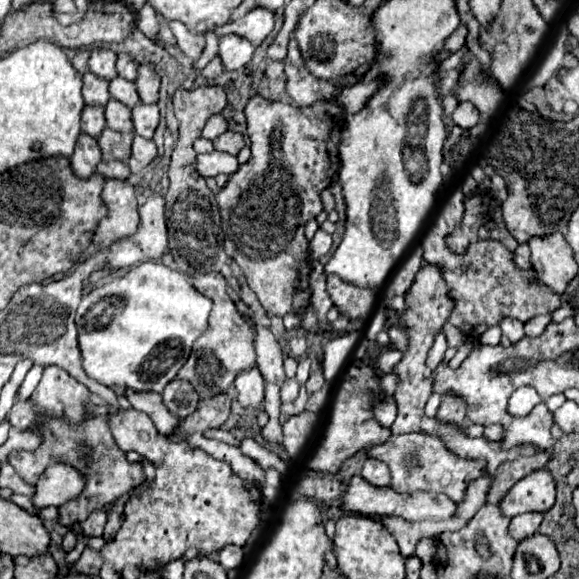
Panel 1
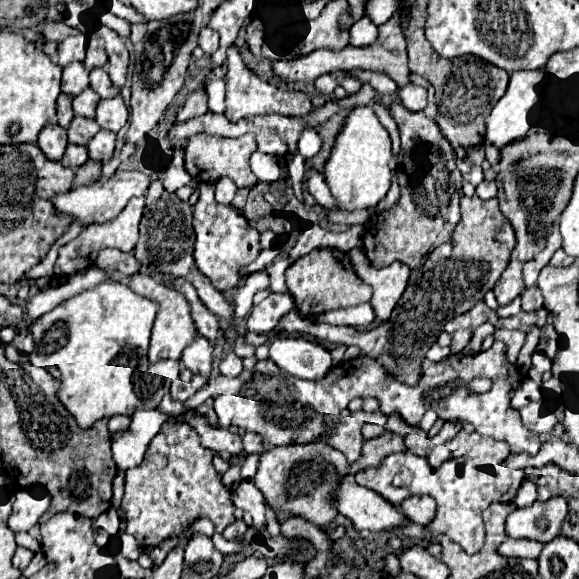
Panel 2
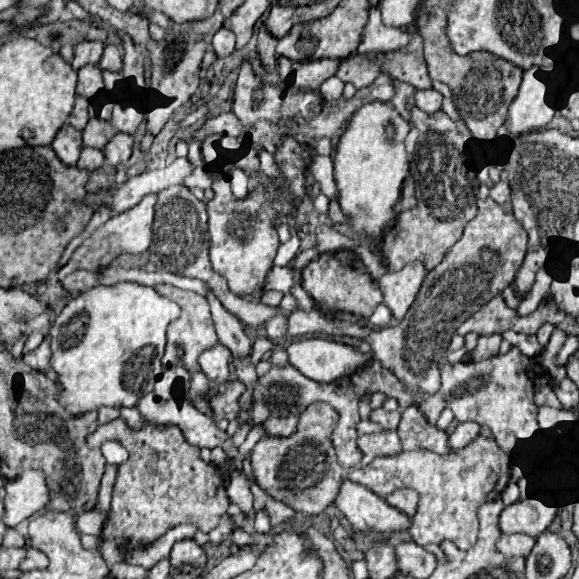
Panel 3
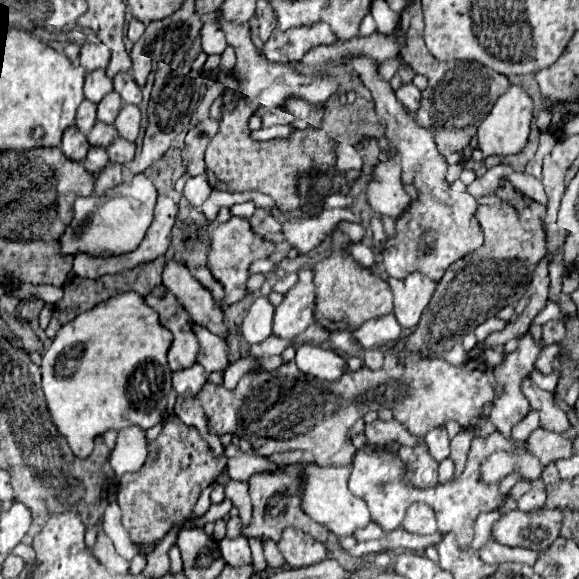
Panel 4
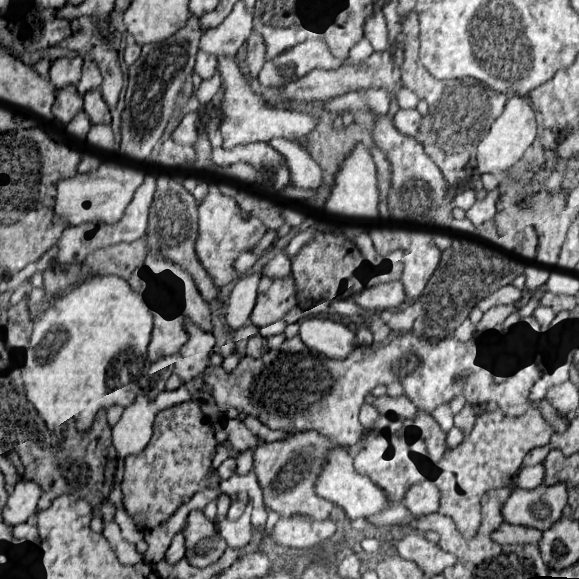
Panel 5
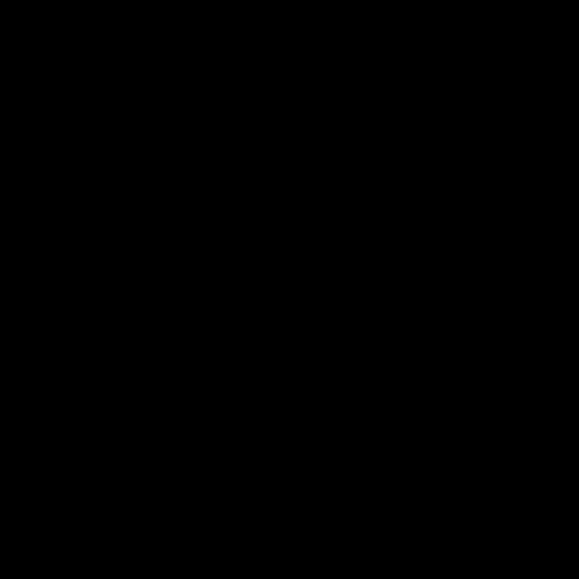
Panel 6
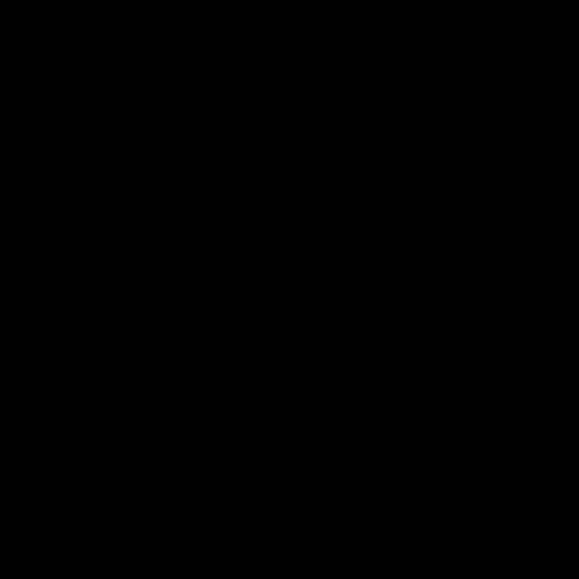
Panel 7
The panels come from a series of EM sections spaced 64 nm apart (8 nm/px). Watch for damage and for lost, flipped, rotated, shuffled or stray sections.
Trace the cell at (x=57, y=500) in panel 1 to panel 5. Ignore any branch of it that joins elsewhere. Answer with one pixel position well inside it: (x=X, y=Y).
(x=23, y=504)

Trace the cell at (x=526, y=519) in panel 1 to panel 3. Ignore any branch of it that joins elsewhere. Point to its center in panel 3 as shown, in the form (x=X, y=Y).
(x=516, y=545)

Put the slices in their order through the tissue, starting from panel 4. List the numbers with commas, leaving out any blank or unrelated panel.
4, 5, 2, 3, 1

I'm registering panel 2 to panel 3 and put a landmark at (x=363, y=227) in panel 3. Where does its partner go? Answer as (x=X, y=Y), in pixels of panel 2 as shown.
(x=350, y=225)

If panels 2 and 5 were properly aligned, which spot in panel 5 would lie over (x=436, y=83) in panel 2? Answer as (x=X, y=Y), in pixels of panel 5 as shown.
(x=432, y=104)

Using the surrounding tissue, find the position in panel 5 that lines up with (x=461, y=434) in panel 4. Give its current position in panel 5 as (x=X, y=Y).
(x=465, y=410)

